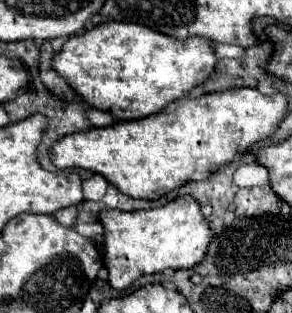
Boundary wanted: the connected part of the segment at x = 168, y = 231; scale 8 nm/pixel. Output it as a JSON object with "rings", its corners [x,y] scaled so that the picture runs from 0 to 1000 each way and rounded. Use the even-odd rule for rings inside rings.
{"rings":[[[620,626],[592,645],[462,677],[353,671],[346,716],[360,728],[360,818],[353,837],[373,856],[373,907],[401,927],[442,920],[490,875],[558,869],[572,856],[620,863],[675,850],[702,824],[702,792],[716,792],[716,760],[729,735],[709,690],[661,626]]]}

